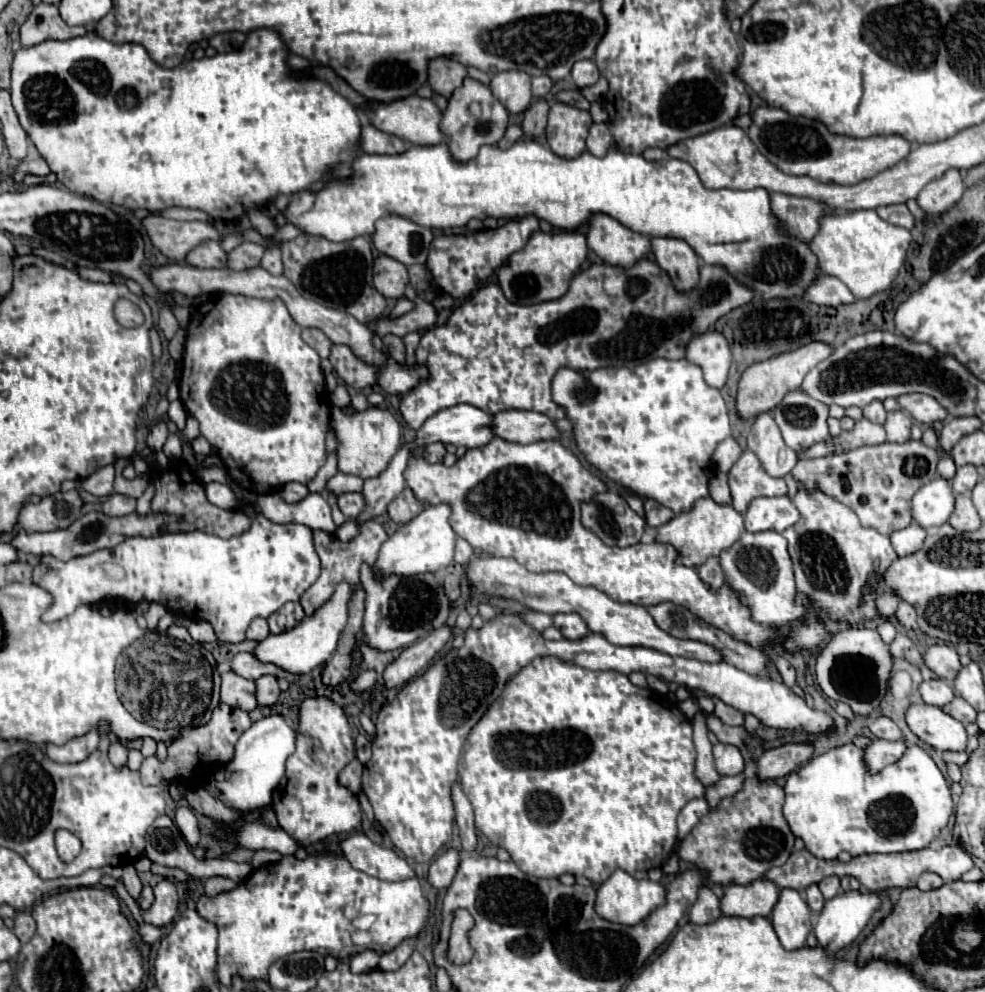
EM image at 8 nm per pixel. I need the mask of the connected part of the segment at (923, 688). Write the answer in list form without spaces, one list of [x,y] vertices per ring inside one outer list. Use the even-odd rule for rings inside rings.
[[[932,678],[932,680],[920,684],[920,694],[926,704],[942,708],[946,702],[950,702],[954,698],[954,688],[942,678]]]

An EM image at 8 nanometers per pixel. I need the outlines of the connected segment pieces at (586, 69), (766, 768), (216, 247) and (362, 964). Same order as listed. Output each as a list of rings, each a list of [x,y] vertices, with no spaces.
[[[578,60],[572,68],[572,78],[576,88],[586,88],[596,84],[600,74],[598,74],[598,68],[594,66],[594,60]]]
[[[784,744],[772,750],[766,750],[758,760],[758,778],[776,780],[784,778],[802,764],[810,760],[814,752],[812,744]]]
[[[206,240],[186,256],[186,264],[198,268],[226,268],[226,258],[228,254],[222,250],[218,242]]]
[[[366,950],[362,954],[356,954],[350,958],[350,972],[352,974],[364,974],[364,972],[370,972],[378,966],[378,960],[380,956],[372,950]]]

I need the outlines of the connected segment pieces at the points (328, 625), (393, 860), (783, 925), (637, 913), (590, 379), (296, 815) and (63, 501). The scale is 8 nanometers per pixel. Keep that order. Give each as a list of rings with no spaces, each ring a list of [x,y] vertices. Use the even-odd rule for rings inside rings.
[[[340,584],[334,592],[334,596],[330,598],[330,602],[326,602],[322,608],[316,610],[314,616],[304,618],[294,630],[282,632],[282,634],[270,634],[266,636],[262,642],[256,644],[254,648],[254,658],[264,662],[264,664],[274,664],[290,674],[308,674],[314,668],[322,666],[334,652],[340,632],[346,626],[348,620],[348,598],[350,598],[350,586],[348,584]]]
[[[352,834],[340,842],[342,854],[348,862],[370,876],[388,882],[402,882],[408,878],[416,878],[416,872],[408,862],[398,856],[394,850],[374,844],[366,834]]]
[[[780,890],[778,902],[772,910],[772,924],[786,950],[796,950],[806,944],[806,936],[812,930],[810,908],[798,890]]]
[[[616,870],[606,882],[602,882],[596,888],[594,910],[600,918],[606,918],[606,920],[618,922],[618,924],[626,924],[626,926],[634,926],[634,924],[642,922],[642,918],[646,918],[646,914],[650,914],[650,910],[658,908],[664,900],[666,900],[666,890],[658,882],[636,880],[634,876],[626,874],[624,870]]]
[[[656,358],[654,362],[646,362],[646,364],[634,366],[634,368],[596,368],[590,372],[564,366],[552,378],[552,398],[558,406],[564,408],[566,418],[572,422],[572,434],[574,434],[574,440],[576,440],[580,452],[586,456],[586,460],[594,468],[598,468],[604,476],[608,476],[618,486],[630,490],[636,496],[652,498],[664,506],[670,506],[670,510],[674,510],[676,514],[692,510],[692,506],[698,498],[708,496],[708,482],[710,482],[710,474],[712,474],[712,452],[724,438],[730,436],[732,430],[730,430],[730,418],[728,418],[728,410],[726,410],[726,404],[724,404],[720,390],[706,386],[706,382],[702,378],[702,370],[698,366],[694,366],[692,362],[688,362],[688,360],[670,362],[666,358]]]
[[[306,698],[300,706],[300,730],[296,752],[286,762],[284,784],[272,796],[278,824],[300,848],[306,848],[332,834],[348,834],[360,826],[362,812],[358,798],[338,784],[340,770],[354,758],[352,726],[344,710],[330,698]]]
[[[56,492],[42,498],[38,504],[24,504],[18,516],[18,524],[28,532],[50,532],[68,528],[82,510],[80,492]]]

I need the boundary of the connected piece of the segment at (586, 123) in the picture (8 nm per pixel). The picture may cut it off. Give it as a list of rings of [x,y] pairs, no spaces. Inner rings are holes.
[[[552,102],[546,128],[548,144],[554,154],[562,158],[576,158],[586,150],[586,136],[590,126],[592,118],[588,112],[562,102]]]

